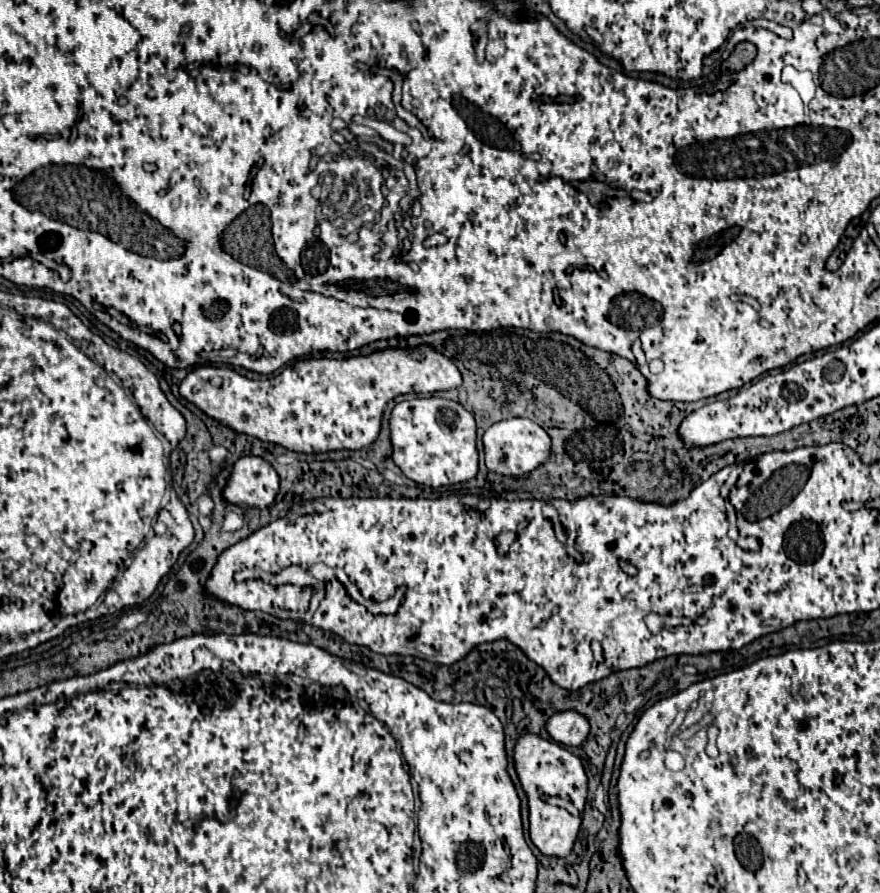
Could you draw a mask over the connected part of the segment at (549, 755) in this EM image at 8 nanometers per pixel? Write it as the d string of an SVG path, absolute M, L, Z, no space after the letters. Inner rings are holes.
M524 735L516 747L514 747L514 763L516 771L520 777L520 783L528 795L528 805L530 805L530 839L532 843L540 849L542 855L548 857L566 857L572 851L574 839L578 835L578 829L581 828L582 816L586 805L586 793L588 793L588 779L582 761L566 751L562 745L554 741L540 739L538 735Z

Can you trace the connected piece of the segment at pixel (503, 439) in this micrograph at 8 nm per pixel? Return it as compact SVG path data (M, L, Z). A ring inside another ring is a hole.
M514 417L494 423L484 433L484 451L486 451L486 467L490 471L506 477L522 477L550 459L550 437L532 419Z

